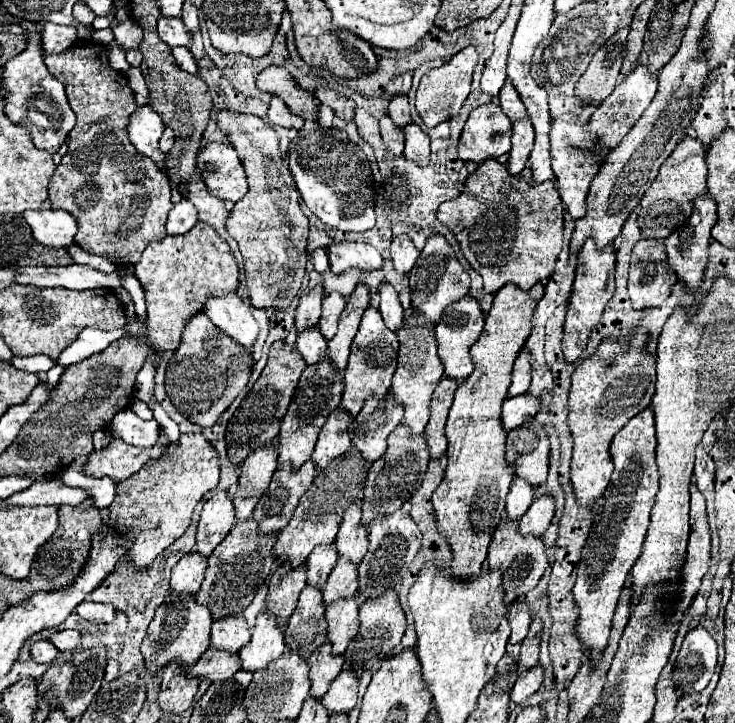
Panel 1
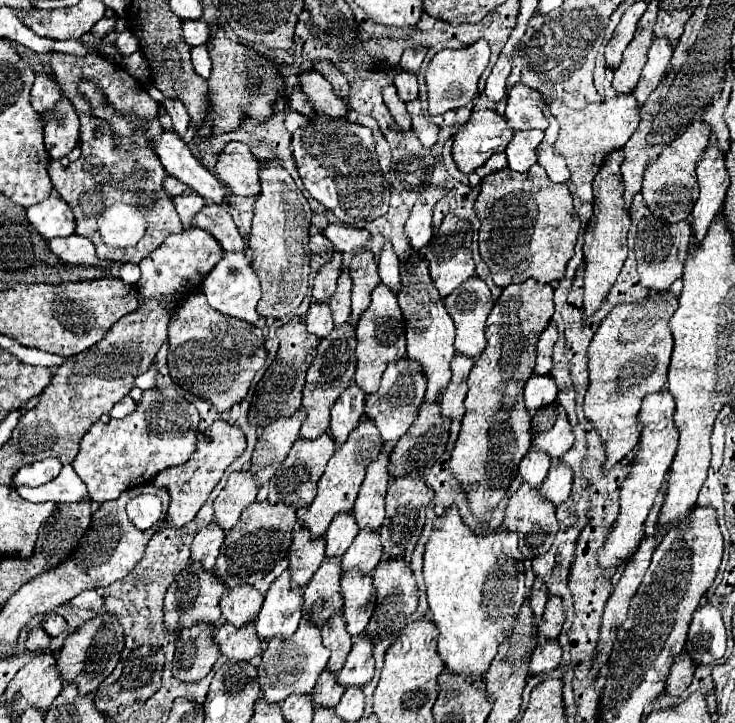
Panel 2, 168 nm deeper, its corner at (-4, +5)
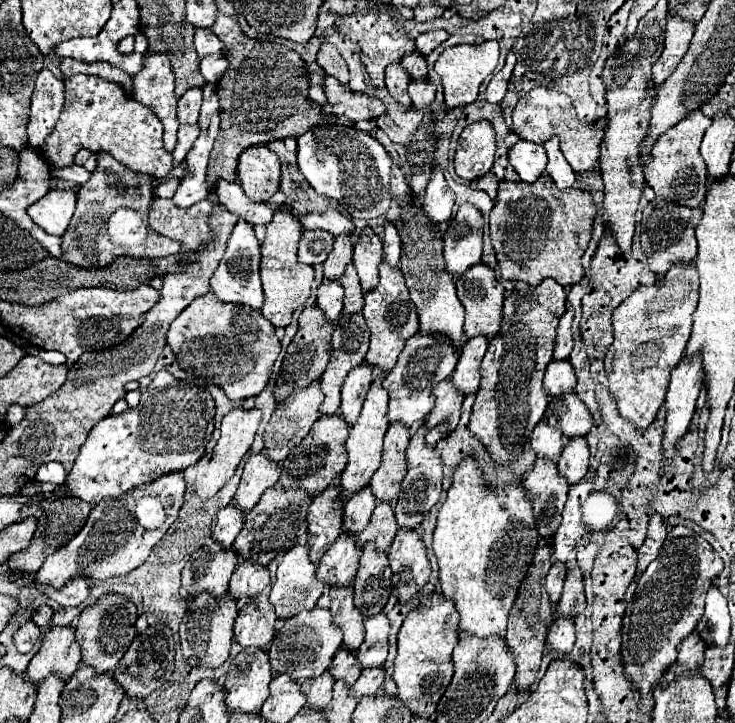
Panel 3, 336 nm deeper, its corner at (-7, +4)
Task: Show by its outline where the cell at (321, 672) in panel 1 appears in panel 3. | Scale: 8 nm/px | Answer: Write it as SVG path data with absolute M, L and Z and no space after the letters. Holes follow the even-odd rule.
M348 583L346 587L330 587L330 601L334 625L344 633L344 647L358 649L364 641L364 615L354 605L352 583Z

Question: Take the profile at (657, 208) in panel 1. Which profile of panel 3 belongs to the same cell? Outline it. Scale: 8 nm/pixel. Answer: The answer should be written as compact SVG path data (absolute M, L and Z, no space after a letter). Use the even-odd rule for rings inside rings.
M692 111L692 115L686 115L680 123L676 123L676 127L670 127L654 143L644 163L644 175L646 183L654 189L656 195L684 207L698 207L704 201L708 175L704 171L704 159L700 159L700 139L704 137L704 131L710 123L712 119L706 117L702 111Z

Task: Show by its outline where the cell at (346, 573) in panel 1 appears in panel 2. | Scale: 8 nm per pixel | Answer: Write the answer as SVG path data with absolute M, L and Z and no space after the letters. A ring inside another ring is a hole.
M361 530L353 544L347 548L341 560L341 570L361 570L361 574L369 574L381 560L381 542L379 534L373 530Z

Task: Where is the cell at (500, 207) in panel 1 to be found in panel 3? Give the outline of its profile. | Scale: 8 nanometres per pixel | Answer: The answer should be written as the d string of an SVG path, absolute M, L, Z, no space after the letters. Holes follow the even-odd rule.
M548 175L532 185L502 181L496 207L490 213L490 237L502 279L540 285L552 277L562 287L580 283L584 277L580 259L590 243L596 213L592 193L584 189L560 191Z

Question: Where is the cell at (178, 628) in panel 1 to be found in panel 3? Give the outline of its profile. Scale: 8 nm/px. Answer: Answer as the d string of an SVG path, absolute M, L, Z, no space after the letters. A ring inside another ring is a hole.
M214 539L194 551L182 571L182 595L190 599L194 593L210 591L214 597L222 597L228 589L228 581L238 563L234 549L222 549Z

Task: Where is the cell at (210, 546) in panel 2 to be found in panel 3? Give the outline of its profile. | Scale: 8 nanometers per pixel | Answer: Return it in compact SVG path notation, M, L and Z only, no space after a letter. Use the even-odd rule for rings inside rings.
M230 503L228 507L220 509L218 515L216 515L216 527L212 531L212 537L216 541L222 543L222 547L230 549L236 535L240 533L244 525L244 511L240 507L236 507L234 503Z

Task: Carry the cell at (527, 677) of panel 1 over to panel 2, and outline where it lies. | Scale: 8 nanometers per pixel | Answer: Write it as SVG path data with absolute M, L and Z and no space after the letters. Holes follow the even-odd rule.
M555 640L541 642L529 662L529 676L539 676L553 672L561 662L561 646Z

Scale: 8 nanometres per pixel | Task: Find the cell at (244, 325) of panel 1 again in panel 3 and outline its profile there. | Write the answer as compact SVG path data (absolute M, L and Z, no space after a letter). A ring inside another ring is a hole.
M238 219L236 227L228 239L226 253L224 253L216 273L210 279L210 287L220 301L242 303L242 305L248 305L252 309L260 309L264 303L264 295L262 295L258 269L260 269L260 243L254 235L254 227L248 225L244 219Z

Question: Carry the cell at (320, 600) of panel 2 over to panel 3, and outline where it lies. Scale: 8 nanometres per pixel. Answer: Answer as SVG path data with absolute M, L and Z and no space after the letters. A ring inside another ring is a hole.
M342 535L322 555L318 577L328 585L346 585L356 577L362 549L356 547L356 535Z

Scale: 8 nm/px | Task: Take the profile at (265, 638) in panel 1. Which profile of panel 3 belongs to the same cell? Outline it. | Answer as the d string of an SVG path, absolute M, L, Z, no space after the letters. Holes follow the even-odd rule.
M294 545L284 555L284 559L280 561L276 581L274 581L272 591L270 591L270 601L276 609L276 615L280 619L288 619L288 617L292 617L292 615L296 615L304 609L316 607L316 601L320 599L320 595L324 591L324 585L326 583L316 577L316 565L308 557L308 545Z

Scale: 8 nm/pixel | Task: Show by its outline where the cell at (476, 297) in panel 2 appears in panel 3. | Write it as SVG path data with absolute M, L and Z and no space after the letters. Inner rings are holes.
M476 263L464 275L458 277L456 281L458 297L466 309L466 321L464 321L464 333L466 337L476 337L476 335L486 335L492 339L500 331L500 319L502 319L502 303L504 303L504 285L496 279L496 273L484 265Z

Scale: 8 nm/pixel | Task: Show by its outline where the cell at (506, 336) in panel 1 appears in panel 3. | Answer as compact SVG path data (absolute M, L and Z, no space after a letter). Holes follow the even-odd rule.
M544 279L540 285L530 285L524 281L518 281L512 289L512 293L504 301L504 319L498 335L490 339L488 351L482 361L482 383L480 391L476 393L476 403L472 407L470 417L470 431L486 445L486 449L492 453L496 465L512 465L520 453L522 447L528 443L532 429L542 419L546 405L550 397L544 391L542 379L548 363L554 355L554 339L558 321L566 311L566 293L564 287L558 285L554 279Z

